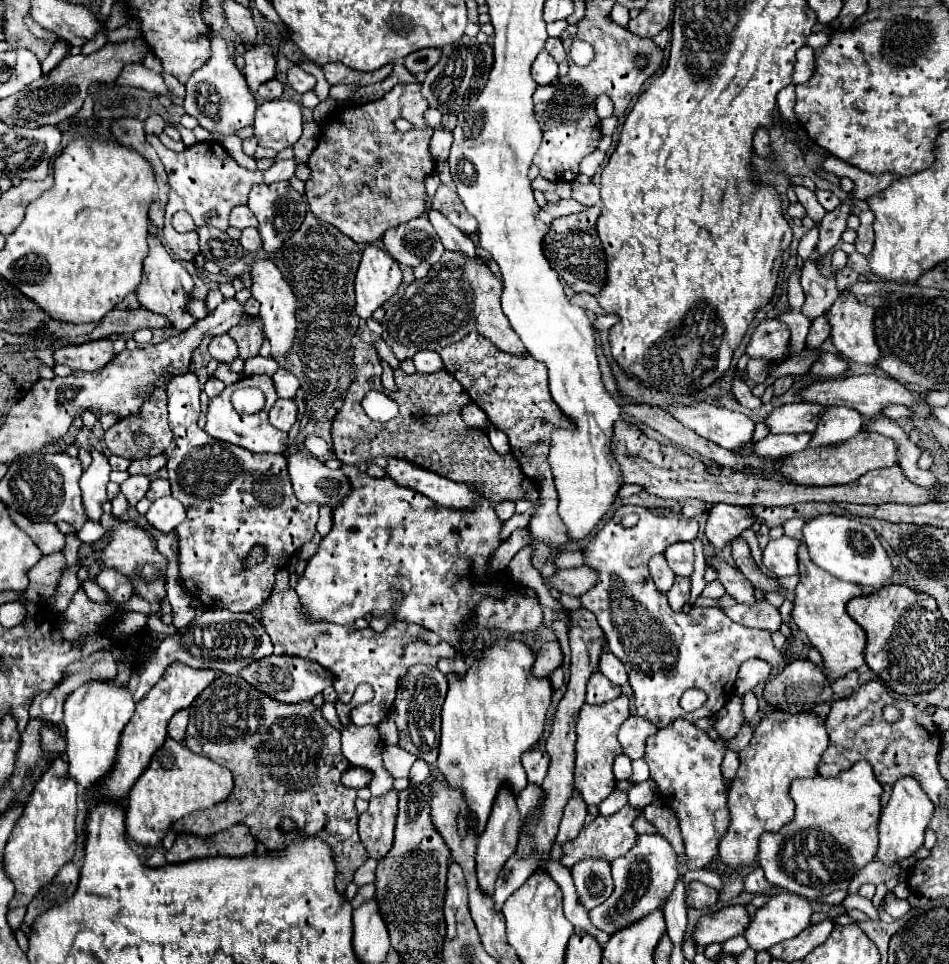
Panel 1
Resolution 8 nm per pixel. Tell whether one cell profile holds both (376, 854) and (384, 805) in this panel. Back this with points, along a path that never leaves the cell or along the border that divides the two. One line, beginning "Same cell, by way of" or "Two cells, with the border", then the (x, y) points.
Same cell, by way of (373, 852), (386, 836)

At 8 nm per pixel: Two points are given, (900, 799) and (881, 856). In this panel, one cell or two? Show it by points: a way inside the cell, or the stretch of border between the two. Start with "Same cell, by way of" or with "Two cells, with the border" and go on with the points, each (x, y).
Same cell, by way of (889, 839)

